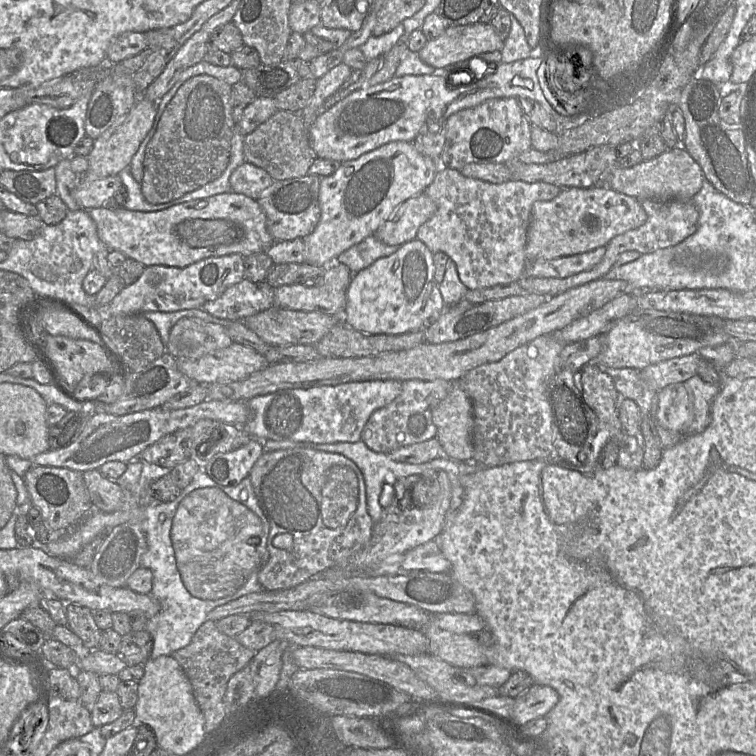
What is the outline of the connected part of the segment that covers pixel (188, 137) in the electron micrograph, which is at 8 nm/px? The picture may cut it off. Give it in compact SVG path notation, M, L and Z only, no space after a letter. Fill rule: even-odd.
M209 75L187 79L167 104L157 130L147 145L143 161L142 194L150 204L163 204L180 198L217 179L226 169L231 152L231 139L236 123L232 116L231 85Z

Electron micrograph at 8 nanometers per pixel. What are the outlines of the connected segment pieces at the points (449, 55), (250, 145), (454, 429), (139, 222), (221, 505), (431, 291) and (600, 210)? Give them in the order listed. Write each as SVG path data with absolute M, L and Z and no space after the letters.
M490 23L448 26L439 37L428 40L418 52L435 69L447 69L484 52L501 51L504 40Z
M276 111L268 120L244 137L245 161L265 170L276 181L305 176L316 158L308 134L308 126L300 113Z
M457 382L452 384L452 389L445 399L443 399L432 411L432 420L437 428L436 439L440 442L443 454L458 461L474 461L473 459L473 407L471 400Z
M233 191L191 200L155 212L131 211L123 207L92 208L88 213L108 250L116 250L145 267L163 265L183 268L199 260L240 254L244 258L266 252L274 242L258 200Z
M204 466L195 474L192 482L182 490L181 494L175 500L171 502L149 502L148 504L144 505L145 519L141 525L146 534L148 547L142 556L141 567L149 568L152 571L153 588L150 594L161 604L161 611L155 616L149 618L147 623L147 630L153 637L153 649L150 658L156 659L162 655L172 656L175 651L189 645L196 631L205 621L207 621L208 613L216 607L236 600L244 595L263 590L263 587L258 580L258 574L269 560L269 550L267 553L267 560L265 561L264 565L260 567L260 556L257 550L257 545L259 545L260 540L268 540L270 524L259 505L258 498L249 476L244 478L236 486L223 486L208 476L204 470Z
M416 238L352 275L341 317L345 325L366 334L402 335L423 329L446 307L434 280L433 253Z
M609 187L562 188L554 199L537 201L533 204L525 246L526 263L539 258L554 259L571 256L606 246L614 237L642 226L646 219L646 212L638 199Z

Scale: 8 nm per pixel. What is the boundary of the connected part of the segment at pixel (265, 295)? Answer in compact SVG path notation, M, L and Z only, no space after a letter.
M244 278L228 287L217 299L205 302L202 308L214 317L242 321L274 306L274 292L269 283L251 282Z

